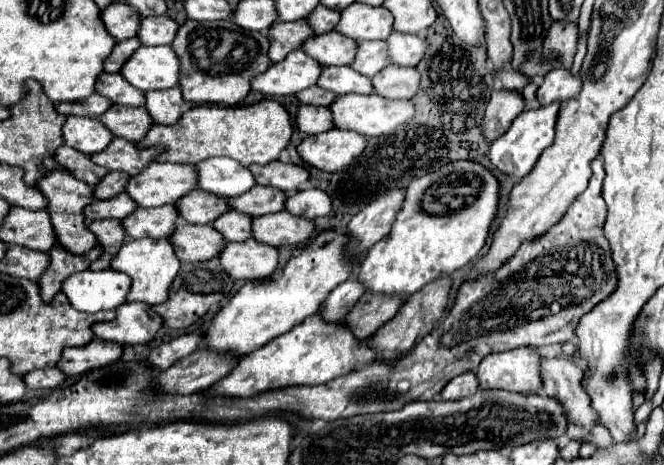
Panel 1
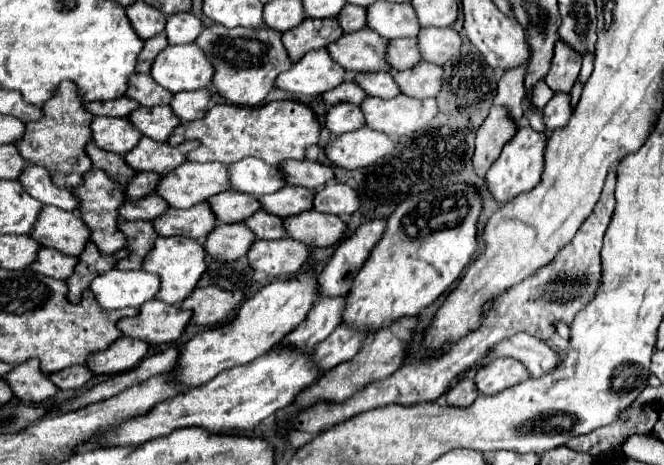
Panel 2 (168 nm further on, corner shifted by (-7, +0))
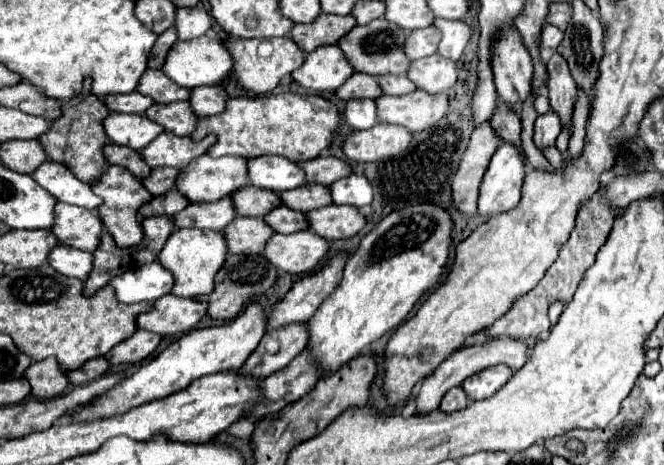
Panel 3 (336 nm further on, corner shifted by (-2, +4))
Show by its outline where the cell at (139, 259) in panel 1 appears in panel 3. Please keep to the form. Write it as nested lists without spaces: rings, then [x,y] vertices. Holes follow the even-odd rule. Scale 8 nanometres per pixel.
[[[185,228],[185,230],[175,230],[171,238],[167,238],[163,250],[159,252],[161,266],[175,274],[175,286],[171,294],[183,296],[183,298],[195,298],[209,294],[213,290],[213,276],[225,262],[227,248],[221,232],[215,230],[197,230],[197,228]]]

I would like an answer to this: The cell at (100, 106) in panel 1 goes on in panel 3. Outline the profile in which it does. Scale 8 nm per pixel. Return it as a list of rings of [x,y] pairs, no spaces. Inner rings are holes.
[[[131,92],[131,94],[107,94],[103,98],[103,104],[111,112],[143,114],[153,104],[153,100],[147,98],[147,96],[141,96],[139,92]]]

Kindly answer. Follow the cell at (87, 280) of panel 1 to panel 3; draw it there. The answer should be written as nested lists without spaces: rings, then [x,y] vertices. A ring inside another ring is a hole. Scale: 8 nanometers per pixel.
[[[151,262],[147,266],[137,266],[117,274],[109,284],[119,302],[151,302],[171,292],[173,276],[159,262]]]

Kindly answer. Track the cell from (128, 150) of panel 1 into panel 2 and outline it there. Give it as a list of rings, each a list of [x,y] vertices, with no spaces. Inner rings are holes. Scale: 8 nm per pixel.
[[[142,138],[140,146],[136,146],[136,150],[132,150],[132,154],[126,154],[124,160],[138,172],[142,170],[152,170],[158,174],[170,174],[172,170],[176,170],[180,164],[186,162],[186,154],[190,150],[194,150],[198,146],[198,142],[184,142],[180,146],[170,146],[166,142],[156,142],[152,138]]]

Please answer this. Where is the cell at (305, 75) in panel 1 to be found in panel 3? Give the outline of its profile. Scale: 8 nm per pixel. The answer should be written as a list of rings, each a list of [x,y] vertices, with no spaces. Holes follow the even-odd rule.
[[[321,46],[305,54],[305,62],[291,74],[291,78],[307,90],[327,92],[337,90],[351,74],[353,68],[339,46]]]

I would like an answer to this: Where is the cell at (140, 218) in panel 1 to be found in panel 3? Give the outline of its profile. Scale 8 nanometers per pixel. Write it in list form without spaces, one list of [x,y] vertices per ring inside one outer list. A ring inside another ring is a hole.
[[[231,198],[207,204],[189,204],[175,218],[175,228],[201,228],[201,230],[223,230],[233,218],[235,208]]]

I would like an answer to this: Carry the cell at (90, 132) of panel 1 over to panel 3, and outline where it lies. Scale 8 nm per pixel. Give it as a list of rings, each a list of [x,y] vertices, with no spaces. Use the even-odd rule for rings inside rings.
[[[111,112],[103,122],[109,142],[129,146],[133,150],[145,148],[153,138],[157,138],[163,128],[151,122],[147,116],[139,114],[115,114]]]

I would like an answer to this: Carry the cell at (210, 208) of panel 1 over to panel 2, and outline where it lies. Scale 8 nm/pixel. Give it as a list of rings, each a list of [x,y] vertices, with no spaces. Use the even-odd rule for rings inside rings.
[[[234,190],[216,194],[216,198],[212,198],[212,202],[208,204],[212,206],[212,210],[216,210],[216,218],[220,222],[246,222],[252,214],[262,210],[262,204],[256,196]]]

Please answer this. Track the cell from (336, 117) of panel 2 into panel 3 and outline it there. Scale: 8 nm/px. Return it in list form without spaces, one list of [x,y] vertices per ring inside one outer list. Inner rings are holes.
[[[361,98],[361,100],[351,100],[347,102],[343,110],[345,122],[351,126],[351,130],[367,130],[373,124],[377,124],[377,114],[375,114],[375,100]]]

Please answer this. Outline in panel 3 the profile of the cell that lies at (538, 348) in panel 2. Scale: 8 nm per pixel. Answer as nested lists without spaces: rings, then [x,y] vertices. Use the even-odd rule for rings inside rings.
[[[507,336],[505,338],[493,338],[489,342],[475,344],[475,346],[465,346],[463,350],[457,350],[445,362],[441,362],[441,366],[437,366],[437,370],[431,376],[427,376],[423,380],[423,384],[419,388],[419,394],[417,394],[417,414],[427,414],[427,412],[439,408],[439,402],[441,402],[443,394],[449,388],[463,384],[463,380],[469,378],[471,374],[475,374],[475,372],[479,372],[487,366],[495,366],[495,364],[507,364],[513,370],[519,370],[523,364],[527,364],[527,358],[529,358],[529,346],[523,340],[507,338]]]

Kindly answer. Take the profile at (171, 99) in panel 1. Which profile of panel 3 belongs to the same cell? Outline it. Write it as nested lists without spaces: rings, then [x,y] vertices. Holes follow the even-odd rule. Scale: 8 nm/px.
[[[197,86],[195,90],[191,90],[191,110],[203,118],[203,116],[213,116],[219,114],[225,106],[227,94],[223,90],[223,86]]]

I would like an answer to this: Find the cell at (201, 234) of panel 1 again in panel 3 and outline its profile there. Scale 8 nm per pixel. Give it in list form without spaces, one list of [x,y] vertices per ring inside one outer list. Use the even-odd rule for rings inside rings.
[[[237,216],[231,226],[223,230],[227,238],[229,254],[261,254],[265,242],[271,238],[273,230],[263,222],[263,218],[241,218]]]

